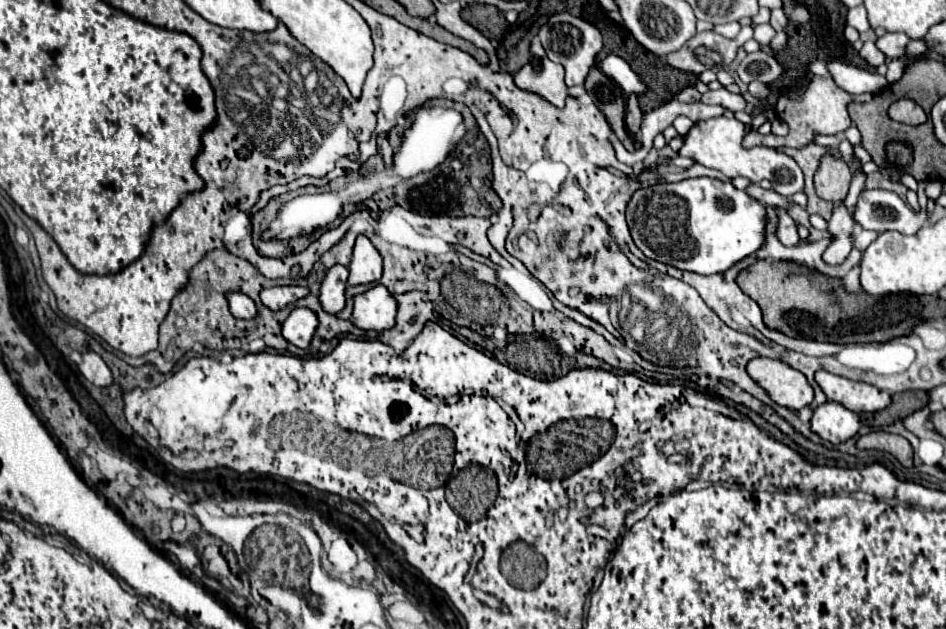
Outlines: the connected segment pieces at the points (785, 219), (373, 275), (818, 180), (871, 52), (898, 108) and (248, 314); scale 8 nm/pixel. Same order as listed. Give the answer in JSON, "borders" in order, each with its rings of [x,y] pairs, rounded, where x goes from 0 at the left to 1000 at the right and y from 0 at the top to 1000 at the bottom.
{"borders":[[[[821,334],[821,343],[823,343],[823,353],[821,353],[819,372],[821,372],[823,385],[830,388],[830,391],[842,391],[845,388],[845,372],[842,372],[838,347],[830,334]]],[[[379,375],[369,420],[371,452],[392,452],[403,442],[403,404],[388,375]]],[[[868,254],[868,267],[862,277],[862,299],[868,315],[889,321],[895,312],[897,293],[900,273],[891,254]]],[[[914,67],[912,76],[908,79],[908,89],[910,89],[912,95],[916,95],[921,105],[929,105],[929,102],[938,99],[938,89],[936,89],[923,67]]],[[[955,157],[945,162],[940,175],[940,186],[948,194],[955,197],[974,197],[974,194],[978,194],[980,191],[980,184],[978,184],[978,178],[967,165],[967,162],[963,162],[963,159]]],[[[242,464],[240,477],[242,477],[242,493],[248,506],[265,509],[272,502],[272,486],[263,471],[259,471],[255,464]]]]}

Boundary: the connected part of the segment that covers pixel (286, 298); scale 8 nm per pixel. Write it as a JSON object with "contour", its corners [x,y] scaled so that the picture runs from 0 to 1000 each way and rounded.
{"contour":[[[291,455],[276,461],[276,480],[286,493],[297,493],[308,480],[314,480],[316,474],[322,474],[327,467],[327,458],[322,455]]]}

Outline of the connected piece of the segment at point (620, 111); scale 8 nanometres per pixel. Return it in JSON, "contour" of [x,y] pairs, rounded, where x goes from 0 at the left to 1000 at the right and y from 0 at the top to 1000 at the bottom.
{"contour":[[[627,108],[625,118],[618,127],[618,143],[623,149],[627,149],[629,165],[637,175],[642,194],[646,194],[646,207],[652,213],[652,219],[659,226],[659,232],[669,242],[671,232],[665,219],[665,210],[661,203],[661,156],[659,156],[659,143],[654,143],[654,137],[650,137],[650,130],[646,130],[646,124],[642,124],[633,108]]]}

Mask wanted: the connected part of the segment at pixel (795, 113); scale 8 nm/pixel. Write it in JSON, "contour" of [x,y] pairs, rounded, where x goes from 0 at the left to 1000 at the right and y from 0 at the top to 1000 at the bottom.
{"contour":[[[859,124],[849,153],[847,156],[823,156],[821,165],[819,165],[819,178],[821,184],[832,194],[834,200],[834,216],[819,216],[819,213],[811,213],[811,216],[804,216],[804,213],[788,213],[785,219],[785,232],[788,235],[794,235],[794,232],[815,232],[815,235],[828,235],[828,232],[840,232],[840,235],[849,235],[851,229],[857,226],[857,219],[862,213],[885,213],[885,210],[891,210],[900,200],[900,188],[897,188],[897,178],[895,178],[895,169],[897,162],[919,162],[922,159],[922,149],[914,148],[910,151],[895,149],[893,143],[887,143],[887,137],[883,137],[883,127],[881,124]]]}

